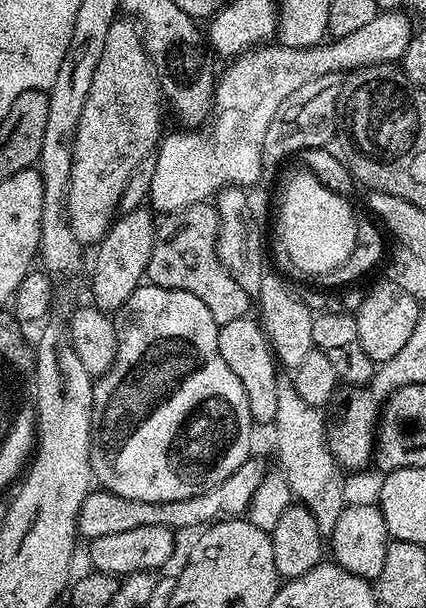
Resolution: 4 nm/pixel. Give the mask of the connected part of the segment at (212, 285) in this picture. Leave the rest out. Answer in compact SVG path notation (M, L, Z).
M208 201L195 203L181 211L165 214L163 219L156 228L147 282L153 287L194 293L194 297L210 309L210 317L214 317L218 324L245 318L249 314L250 296L242 285L238 285L238 281L234 281L234 277L230 277L216 252L220 218L215 206Z

